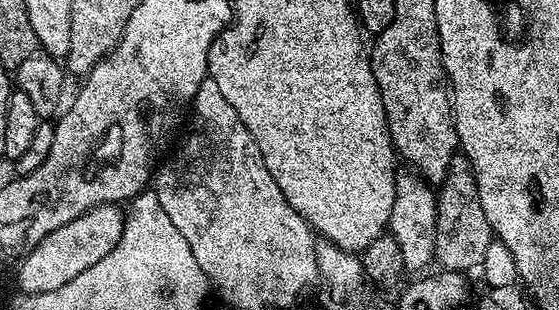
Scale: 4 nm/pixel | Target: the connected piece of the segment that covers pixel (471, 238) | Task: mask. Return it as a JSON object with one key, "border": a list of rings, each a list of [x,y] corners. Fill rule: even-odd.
{"border":[[[458,153],[453,156],[447,169],[445,179],[439,185],[437,196],[437,224],[435,225],[435,259],[444,270],[462,273],[476,272],[480,268],[483,256],[487,254],[487,245],[495,242],[495,236],[487,217],[483,213],[483,205],[479,201],[479,189],[475,185],[475,177],[468,159]]]}

